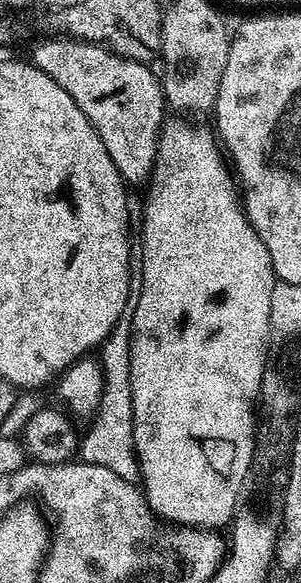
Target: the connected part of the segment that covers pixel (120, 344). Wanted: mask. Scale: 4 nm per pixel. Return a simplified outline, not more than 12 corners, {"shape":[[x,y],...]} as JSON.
{"shape":[[123,305],[99,348],[105,384],[80,462],[123,481],[141,478],[133,436],[129,346]]}

